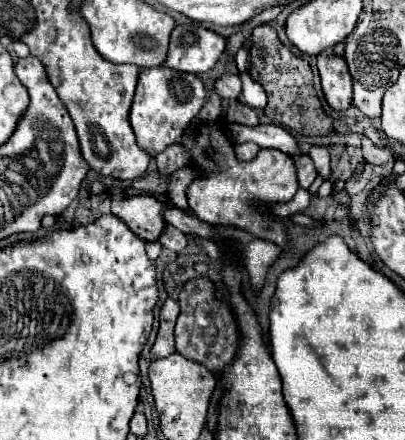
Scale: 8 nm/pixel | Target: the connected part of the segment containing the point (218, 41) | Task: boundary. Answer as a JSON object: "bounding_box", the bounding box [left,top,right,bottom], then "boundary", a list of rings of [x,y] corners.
{"bounding_box":[166,26,226,72],"boundary":[[[176,26],[170,36],[166,66],[180,72],[208,72],[220,60],[226,38],[204,26]]]}

